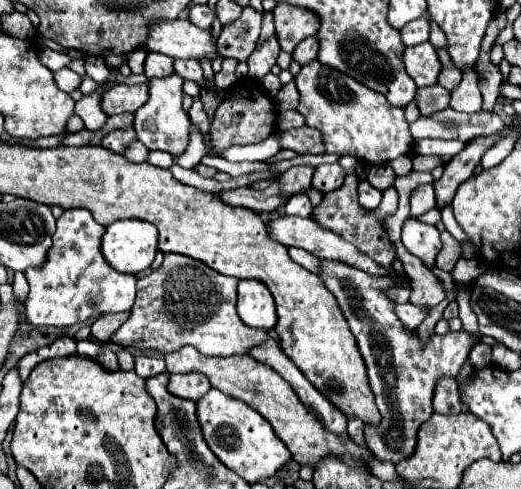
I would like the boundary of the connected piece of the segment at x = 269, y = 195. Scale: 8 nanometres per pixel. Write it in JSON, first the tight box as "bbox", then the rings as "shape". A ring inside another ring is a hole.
{"bbox":[217,183,287,213],"shape":[[[273,183],[267,191],[239,187],[239,189],[231,189],[231,191],[219,191],[217,197],[233,207],[247,207],[247,209],[257,211],[257,213],[273,211],[287,201],[287,199],[281,199],[277,183]]]}

